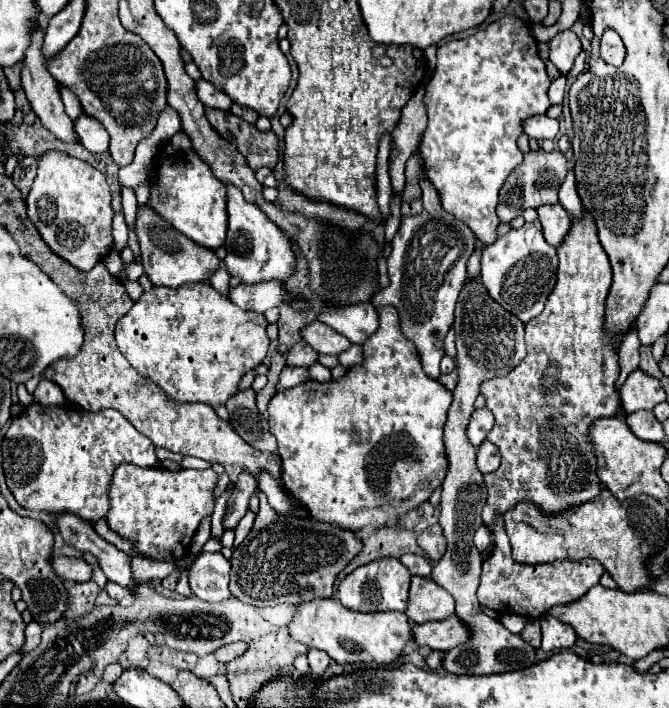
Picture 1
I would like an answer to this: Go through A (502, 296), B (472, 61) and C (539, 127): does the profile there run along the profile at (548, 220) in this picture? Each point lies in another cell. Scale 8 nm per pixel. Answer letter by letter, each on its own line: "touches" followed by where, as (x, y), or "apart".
A: touches (544, 236)
B: apart
C: apart

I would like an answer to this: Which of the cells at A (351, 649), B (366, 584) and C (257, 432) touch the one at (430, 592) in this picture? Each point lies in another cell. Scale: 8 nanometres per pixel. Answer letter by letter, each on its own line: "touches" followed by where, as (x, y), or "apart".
A: touches (408, 618)
B: touches (408, 593)
C: apart

